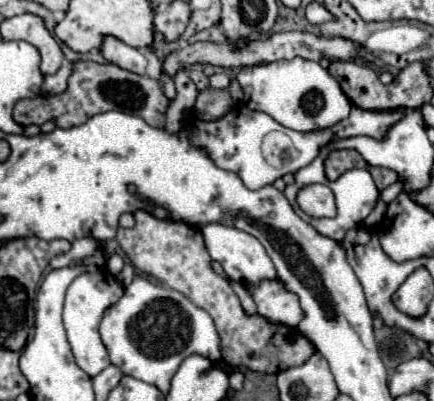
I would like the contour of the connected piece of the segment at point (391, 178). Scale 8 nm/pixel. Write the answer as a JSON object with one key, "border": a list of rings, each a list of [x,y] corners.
{"border":[[[369,166],[369,172],[371,172],[371,176],[375,180],[375,186],[379,188],[379,192],[385,190],[389,184],[397,182],[397,174],[393,170],[389,170],[389,168],[373,168],[373,166]]]}

